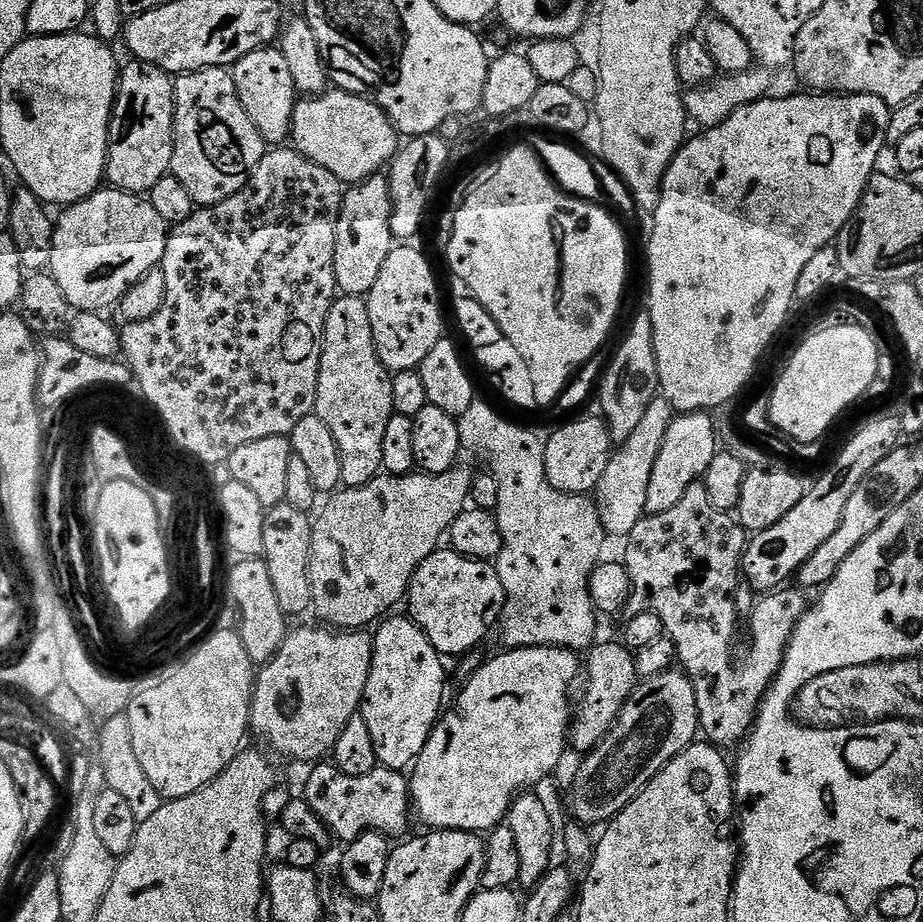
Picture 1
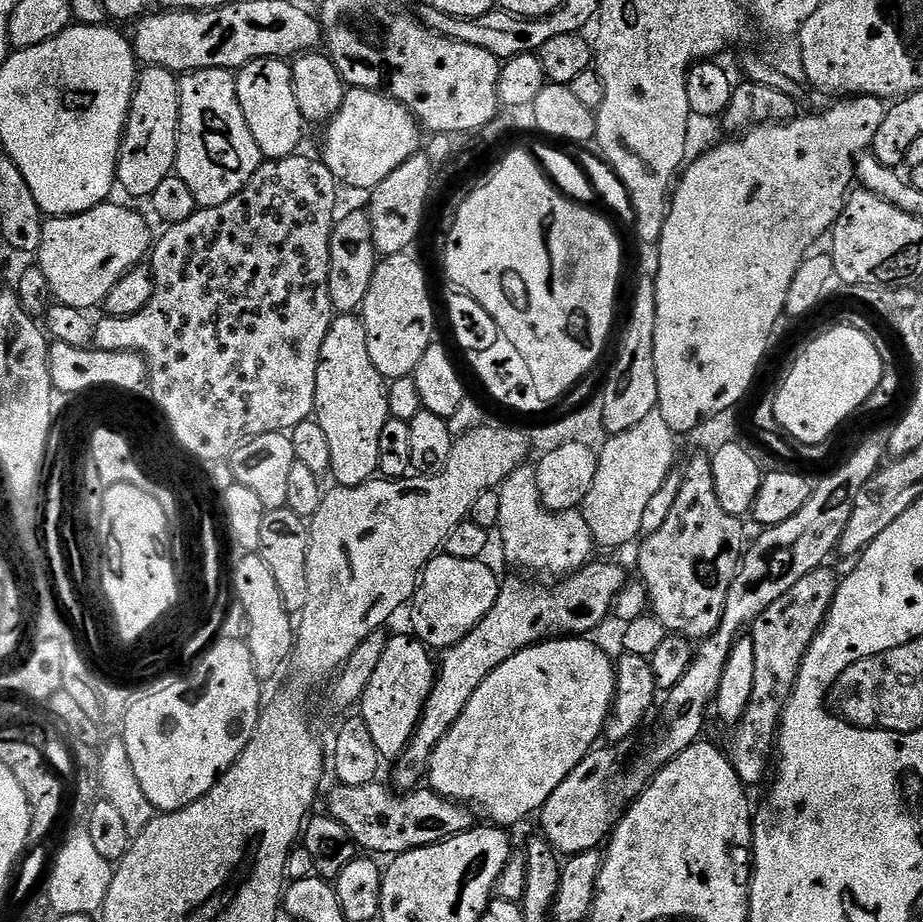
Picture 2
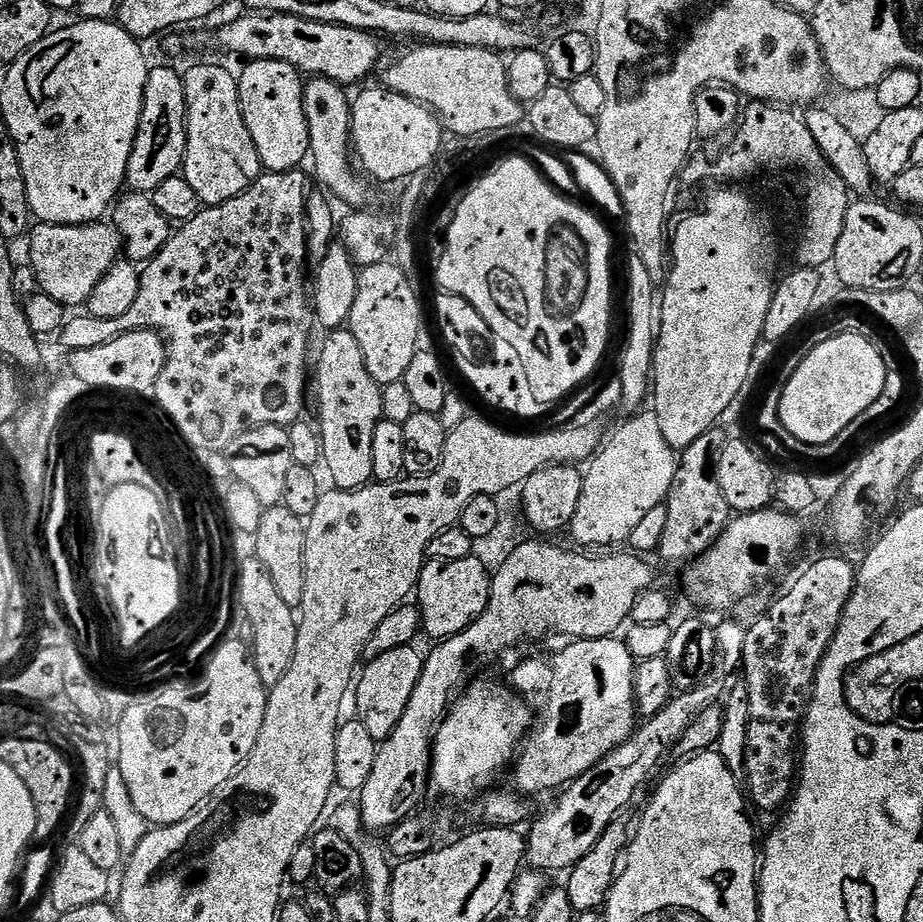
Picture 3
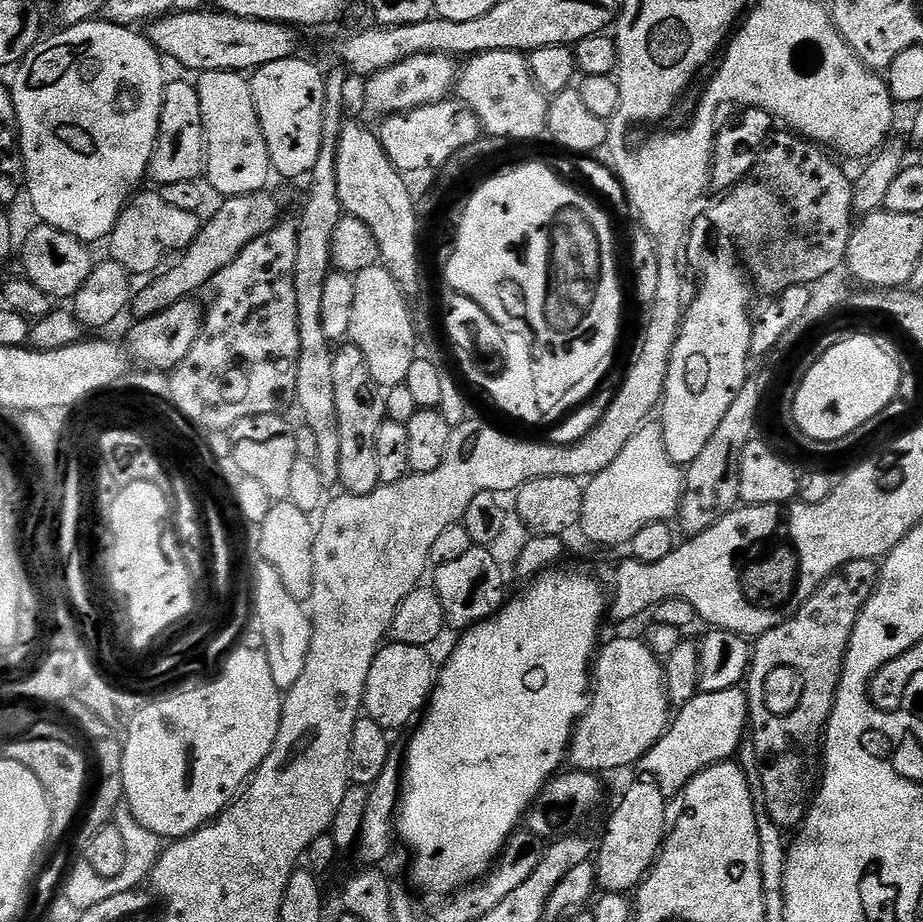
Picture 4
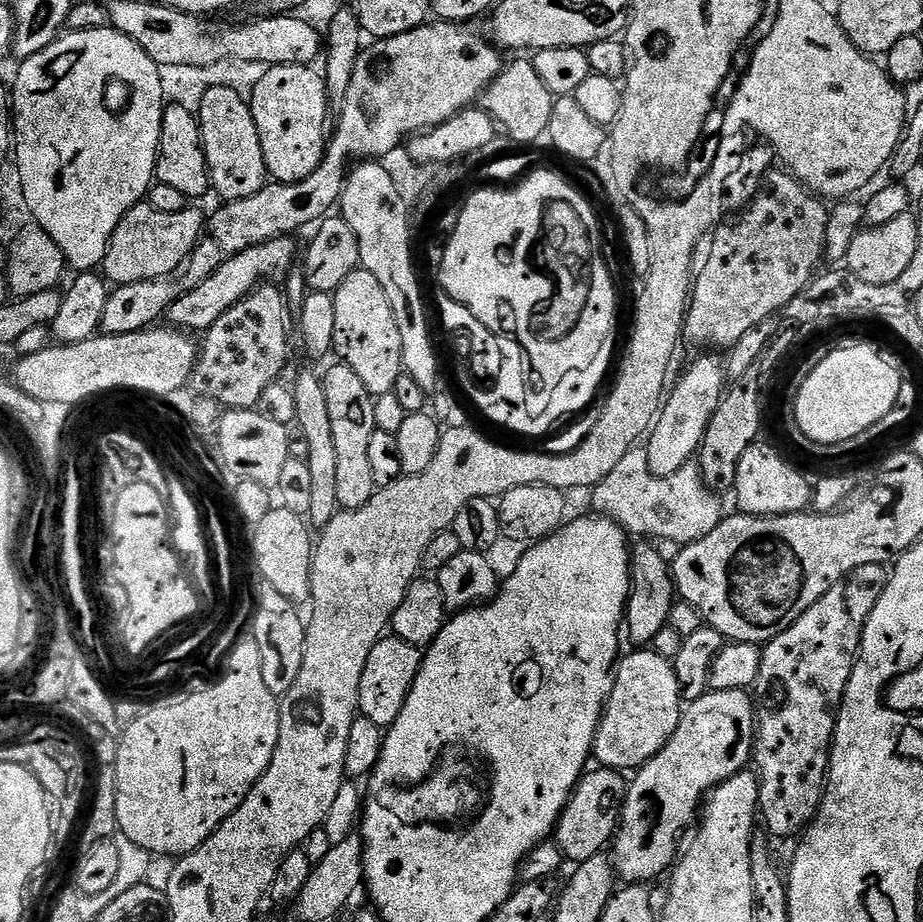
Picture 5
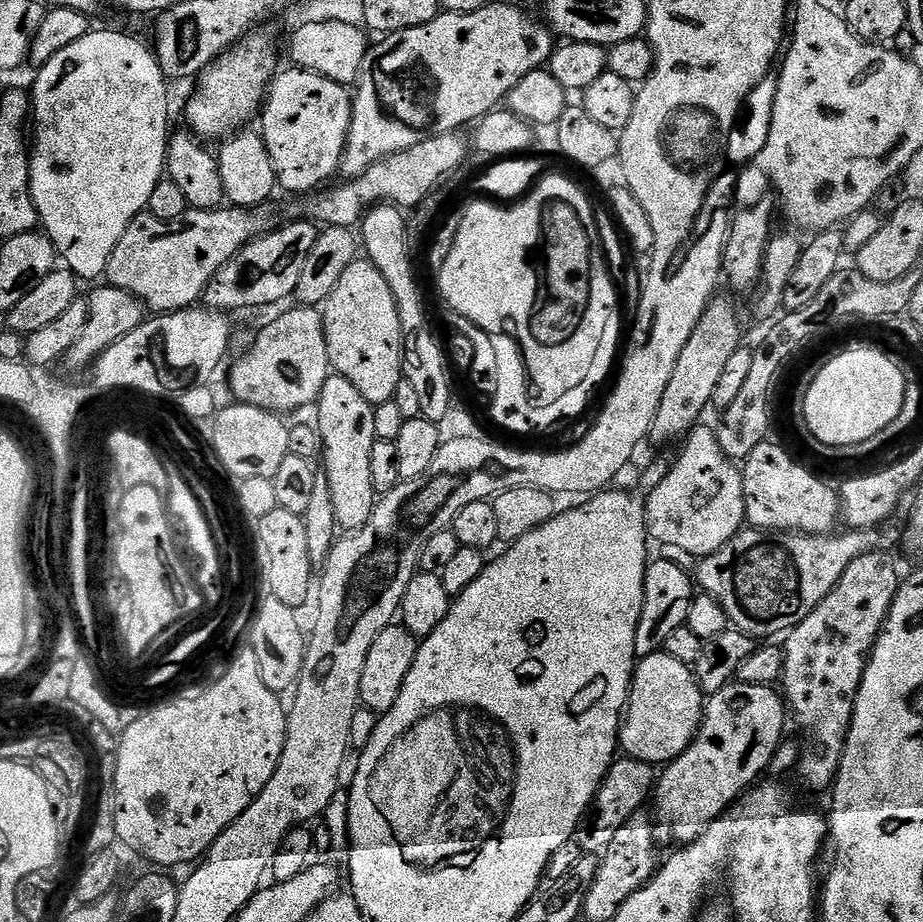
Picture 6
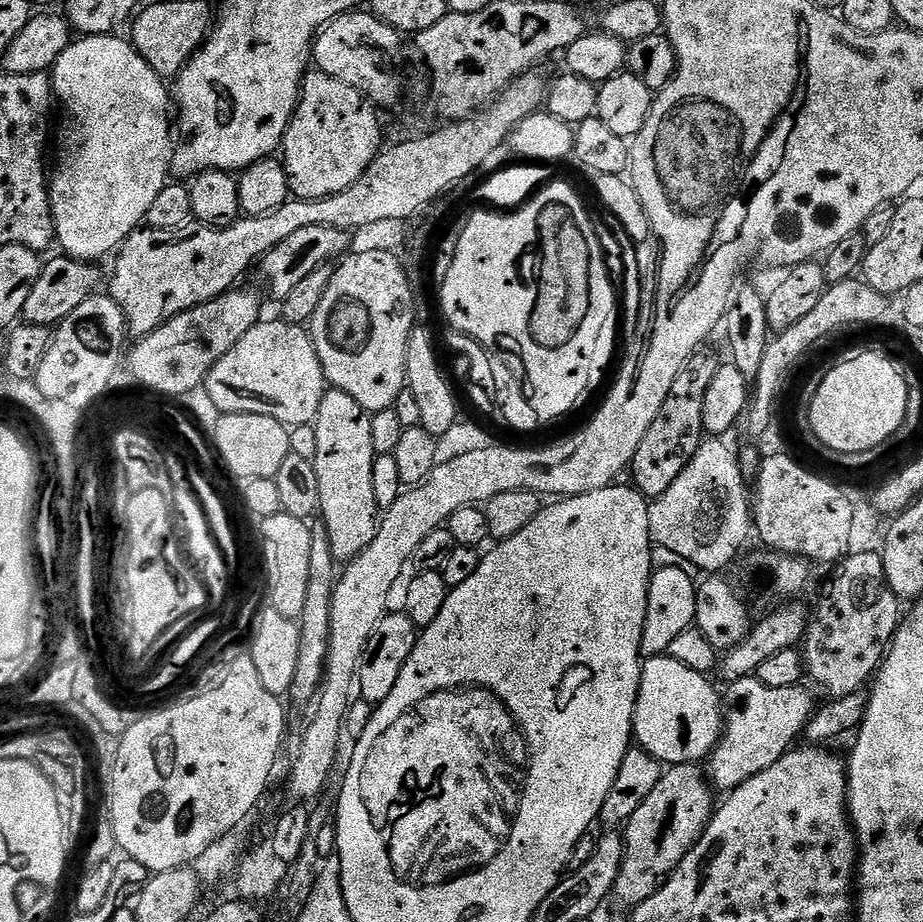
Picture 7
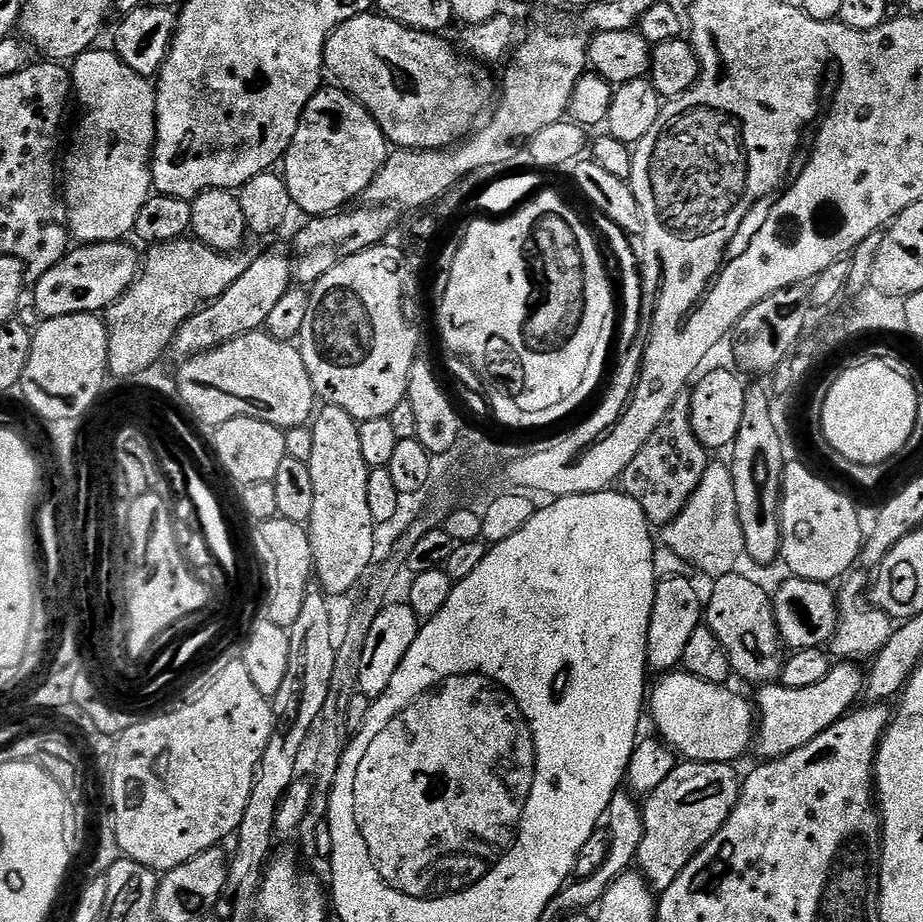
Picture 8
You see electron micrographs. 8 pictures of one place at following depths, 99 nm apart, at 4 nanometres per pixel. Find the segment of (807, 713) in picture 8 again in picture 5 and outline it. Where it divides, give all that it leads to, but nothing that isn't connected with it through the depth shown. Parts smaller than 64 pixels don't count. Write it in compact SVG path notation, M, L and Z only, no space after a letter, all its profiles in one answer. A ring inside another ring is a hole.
M710 690L702 698L691 701L681 711L678 726L666 746L662 746L662 750L658 750L658 754L654 754L654 758L647 760L641 768L635 769L633 776L636 777L631 777L614 837L614 867L619 879L629 885L647 885L650 880L658 879L664 871L665 875L681 855L680 839L688 827L691 829L697 823L706 797L719 784L749 767L755 746L756 705L747 691Z

